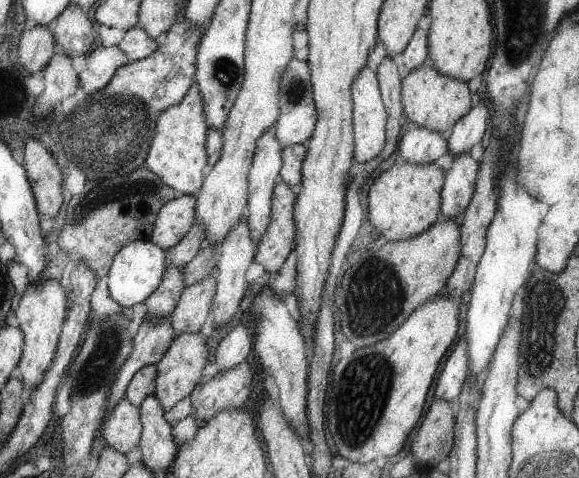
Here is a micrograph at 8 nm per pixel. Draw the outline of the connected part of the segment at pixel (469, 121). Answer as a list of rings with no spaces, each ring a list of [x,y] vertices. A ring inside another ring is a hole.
[[[476,102],[471,112],[461,120],[457,120],[457,124],[446,135],[449,141],[449,155],[455,158],[457,154],[479,148],[479,142],[487,132],[487,124],[489,124],[489,110],[483,102]]]

